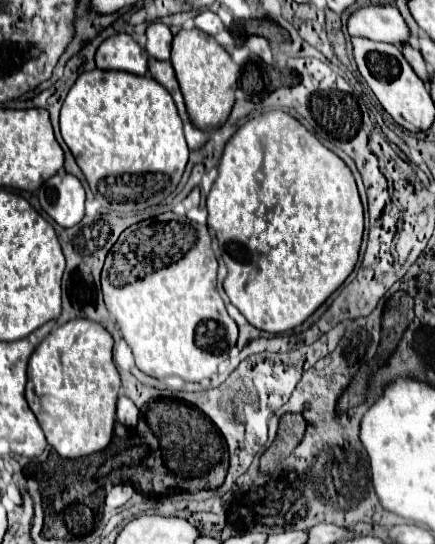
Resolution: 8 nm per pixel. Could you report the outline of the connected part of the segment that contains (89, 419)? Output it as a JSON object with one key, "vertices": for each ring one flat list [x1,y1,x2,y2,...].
{"vertices":[[72,319,54,329,30,357,26,400,48,445,64,459,88,457,106,449,112,441,120,391,120,375,112,363,112,345,112,335,100,323]]}

